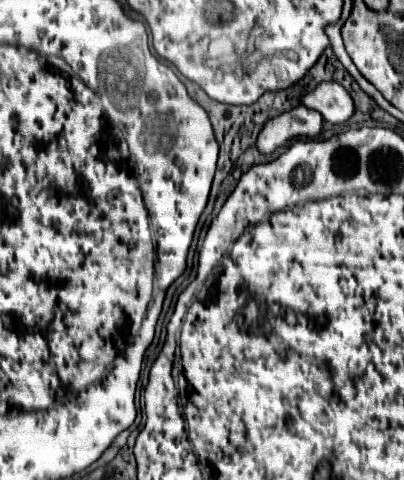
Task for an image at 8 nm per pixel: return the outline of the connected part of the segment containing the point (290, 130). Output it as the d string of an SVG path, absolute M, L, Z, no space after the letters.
M297 106L291 112L271 118L263 126L263 130L255 142L255 148L261 154L273 154L275 150L285 146L293 138L317 136L321 132L321 128L323 128L323 118L319 112L309 110L305 106Z

